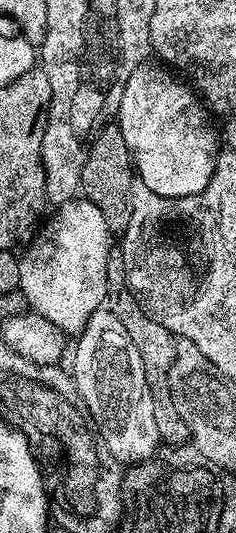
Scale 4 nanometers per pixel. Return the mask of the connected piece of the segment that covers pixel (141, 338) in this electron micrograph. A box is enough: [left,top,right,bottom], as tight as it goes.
[107,249,190,447]

